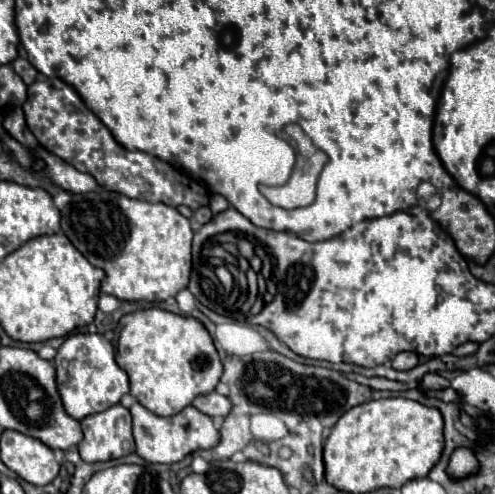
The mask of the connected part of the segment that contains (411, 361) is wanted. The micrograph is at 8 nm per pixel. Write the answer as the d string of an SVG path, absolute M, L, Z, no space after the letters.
M401 352L393 358L393 368L395 370L411 370L419 364L419 358L415 352Z

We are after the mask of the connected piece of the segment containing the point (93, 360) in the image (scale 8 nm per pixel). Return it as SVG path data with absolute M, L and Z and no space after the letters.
M71 334L57 350L53 362L57 368L57 382L63 406L75 420L119 404L121 396L129 392L129 376L115 364L115 348L101 334Z

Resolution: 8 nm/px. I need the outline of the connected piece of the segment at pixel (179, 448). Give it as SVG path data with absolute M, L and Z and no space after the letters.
M135 402L129 408L133 416L133 436L137 444L137 454L147 460L147 462L157 462L157 464L175 464L183 460L187 454L201 450L201 448L213 448L219 442L219 432L215 430L213 422L209 416L201 414L193 406L187 406L179 414L171 418L161 418L143 408L139 402Z

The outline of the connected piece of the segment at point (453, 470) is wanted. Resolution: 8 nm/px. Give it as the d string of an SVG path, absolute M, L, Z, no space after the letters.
M459 448L459 450L453 452L447 470L449 470L449 476L453 476L453 478L463 478L463 476L467 476L467 474L477 472L477 460L475 460L475 456L473 456L471 450Z

